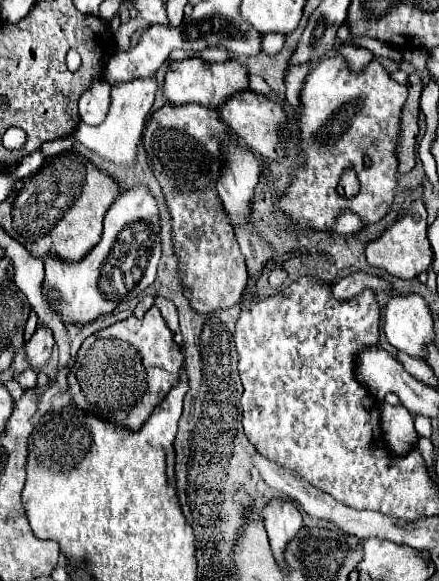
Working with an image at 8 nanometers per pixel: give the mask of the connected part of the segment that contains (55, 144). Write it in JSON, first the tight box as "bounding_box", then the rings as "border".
{"bounding_box":[40,135,76,157],"border":[[[70,135],[70,137],[62,137],[62,139],[54,139],[54,141],[48,141],[40,147],[40,151],[46,155],[46,157],[54,157],[54,155],[60,155],[64,151],[70,151],[74,147],[76,139]]]}

